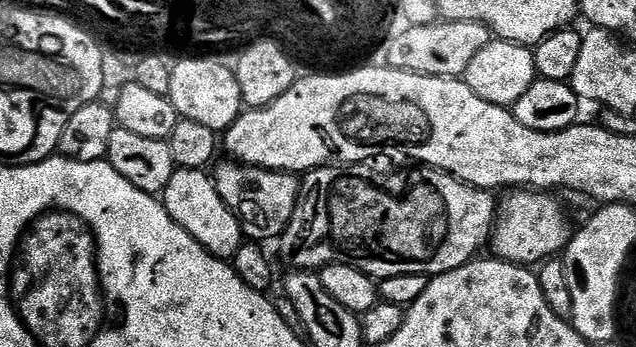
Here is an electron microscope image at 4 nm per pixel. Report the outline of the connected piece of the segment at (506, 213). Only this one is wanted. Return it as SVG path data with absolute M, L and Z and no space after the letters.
M514 189L509 192L506 200L501 200L496 211L494 229L492 232L493 254L499 259L505 259L508 263L519 265L538 265L551 257L557 256L570 241L572 226L566 220L566 211L562 208L562 203L554 193L539 193L534 189Z

